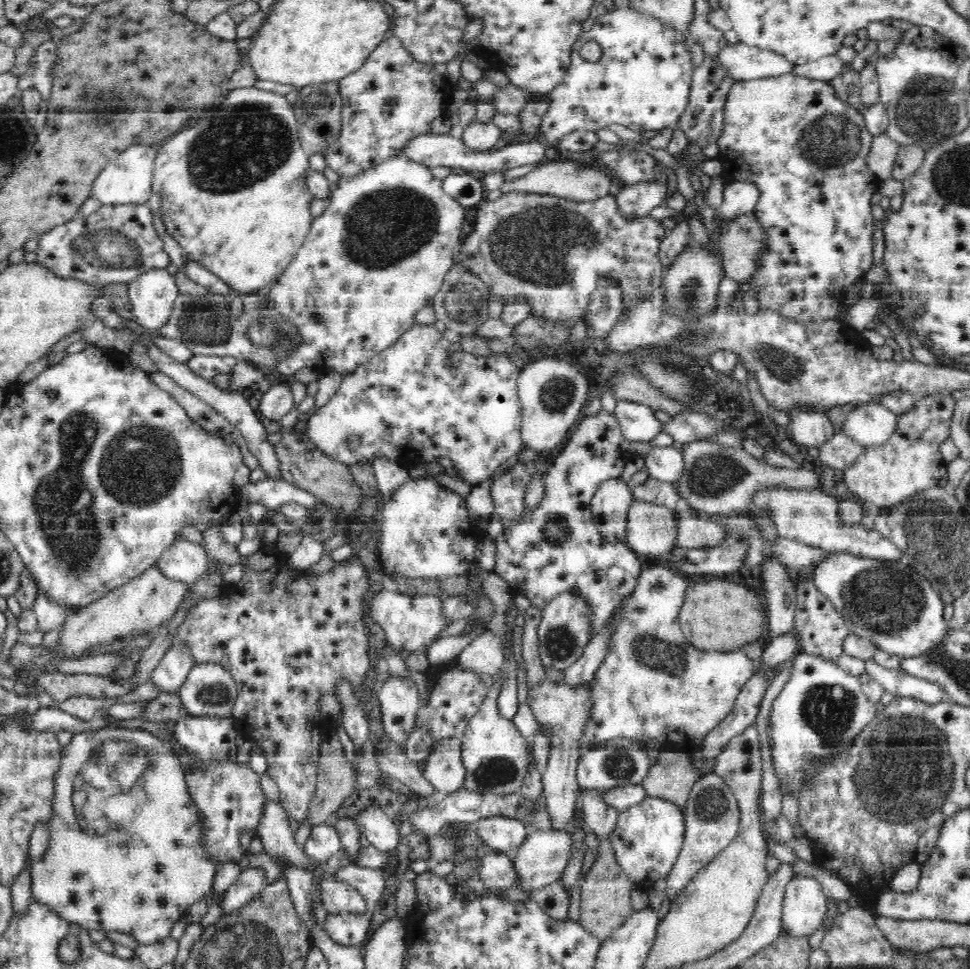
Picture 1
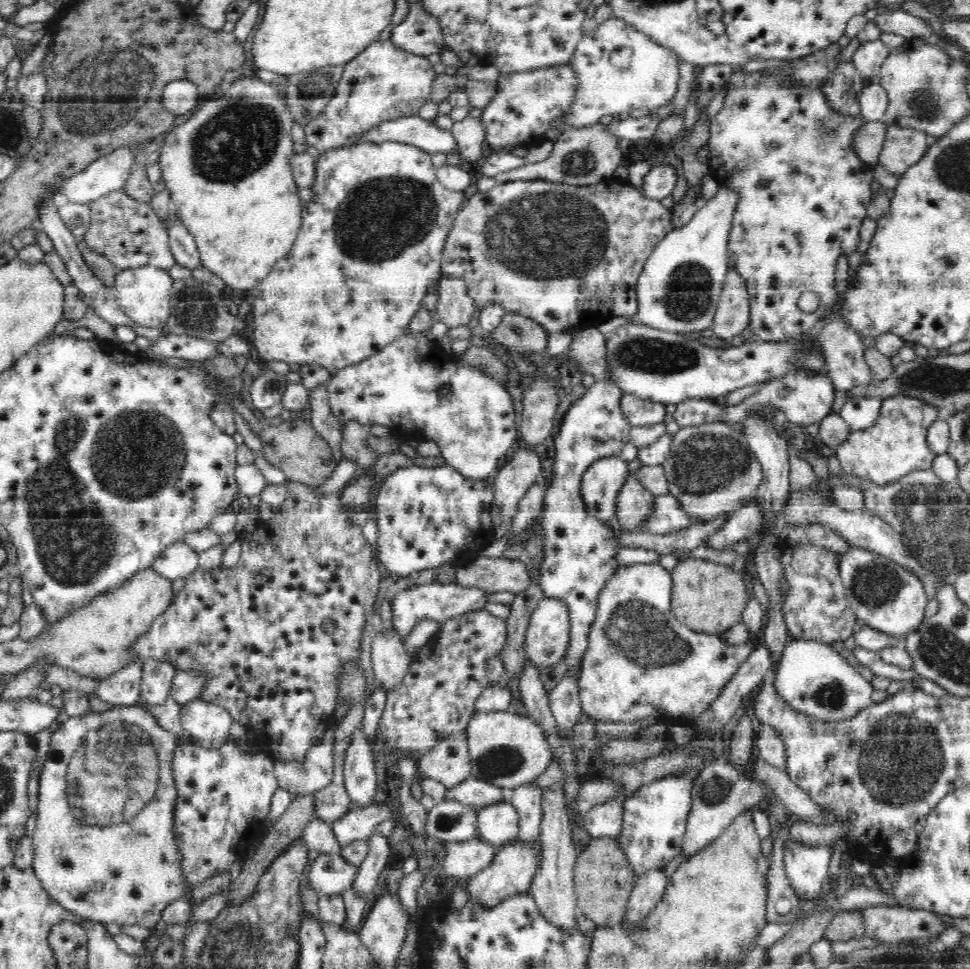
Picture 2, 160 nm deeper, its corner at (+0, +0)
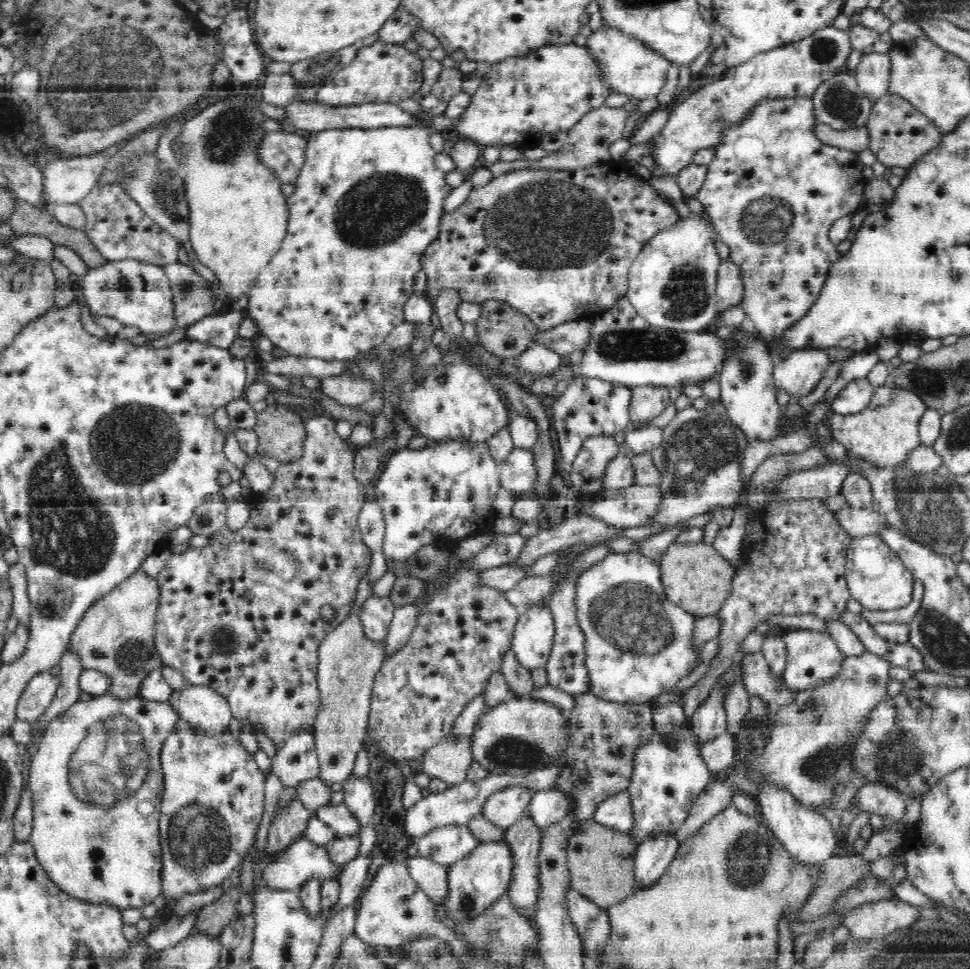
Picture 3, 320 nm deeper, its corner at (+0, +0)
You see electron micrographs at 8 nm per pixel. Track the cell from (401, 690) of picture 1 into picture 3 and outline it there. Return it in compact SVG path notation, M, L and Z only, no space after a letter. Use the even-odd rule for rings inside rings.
M370 593L365 601L359 604L359 617L366 636L370 641L381 643L386 640L388 627L392 620L395 607L389 597L380 597Z

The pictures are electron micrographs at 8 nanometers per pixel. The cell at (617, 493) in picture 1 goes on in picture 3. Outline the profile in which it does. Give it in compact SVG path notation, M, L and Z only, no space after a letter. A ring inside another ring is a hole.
M599 434L584 439L580 452L570 468L570 482L578 490L582 500L593 499L604 489L603 472L606 465L620 450L614 437Z

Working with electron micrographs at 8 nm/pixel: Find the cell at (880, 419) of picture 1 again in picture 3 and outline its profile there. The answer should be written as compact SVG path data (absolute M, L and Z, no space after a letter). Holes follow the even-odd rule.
M868 378L852 380L831 402L831 410L838 414L856 414L860 412L874 396L874 388Z

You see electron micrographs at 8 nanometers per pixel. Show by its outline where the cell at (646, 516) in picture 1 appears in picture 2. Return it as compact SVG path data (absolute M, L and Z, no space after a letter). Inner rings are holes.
M628 473L616 495L616 520L626 531L642 531L653 504L653 494L640 484L634 473Z

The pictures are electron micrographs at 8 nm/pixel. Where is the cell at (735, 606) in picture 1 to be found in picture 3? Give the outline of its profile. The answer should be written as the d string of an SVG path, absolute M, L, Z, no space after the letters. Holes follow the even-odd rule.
M674 541L658 563L661 567L661 583L667 599L695 617L716 616L732 594L736 567L712 545L704 541L694 542L694 544Z

